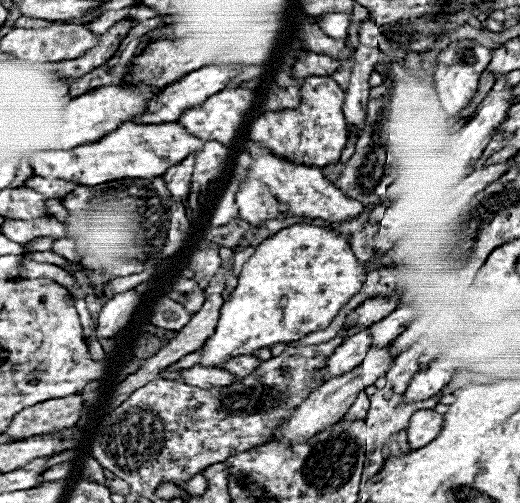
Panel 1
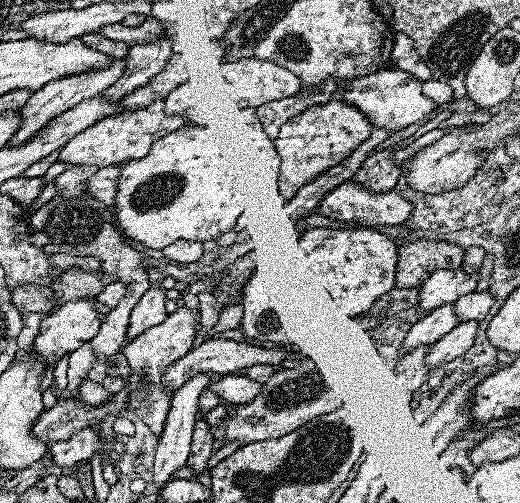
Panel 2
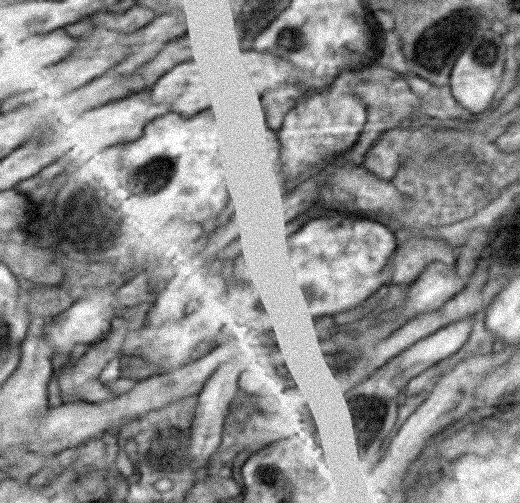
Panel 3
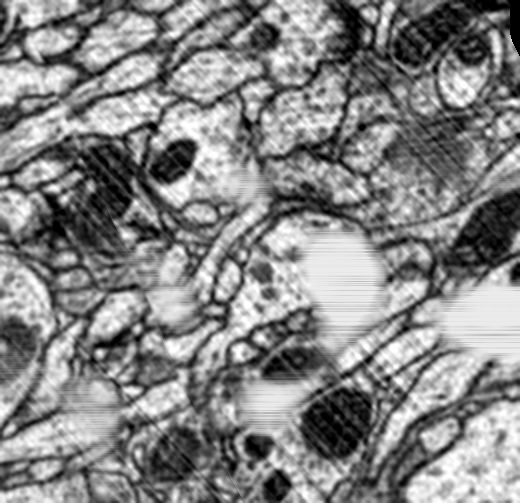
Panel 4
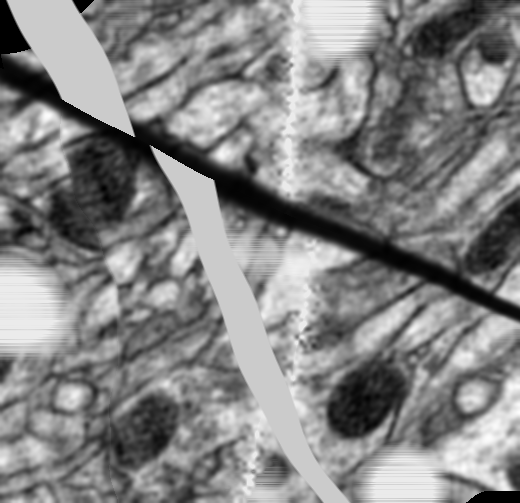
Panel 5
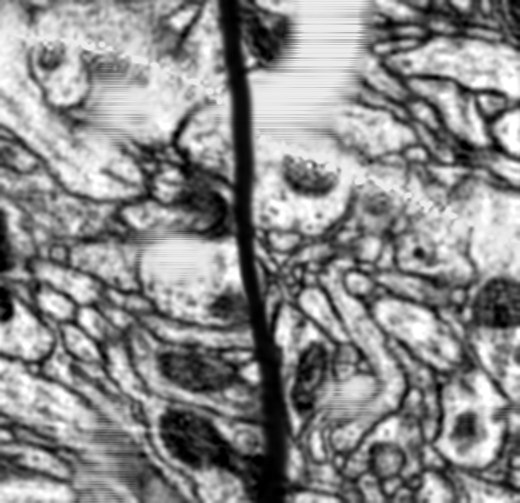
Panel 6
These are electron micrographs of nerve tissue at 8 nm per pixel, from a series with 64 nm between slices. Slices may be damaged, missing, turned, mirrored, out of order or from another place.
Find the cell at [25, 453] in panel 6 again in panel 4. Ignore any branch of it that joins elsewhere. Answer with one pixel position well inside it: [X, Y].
[434, 439]

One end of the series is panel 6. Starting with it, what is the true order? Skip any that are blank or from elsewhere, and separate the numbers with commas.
6, 2, 3, 4, 5, 1

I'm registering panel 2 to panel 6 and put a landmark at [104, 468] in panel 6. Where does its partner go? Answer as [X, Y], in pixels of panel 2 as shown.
[447, 458]

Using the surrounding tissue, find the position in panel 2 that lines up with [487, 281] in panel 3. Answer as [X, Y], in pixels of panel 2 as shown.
[487, 289]

